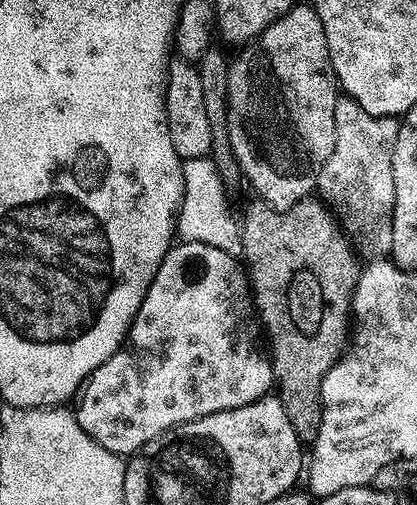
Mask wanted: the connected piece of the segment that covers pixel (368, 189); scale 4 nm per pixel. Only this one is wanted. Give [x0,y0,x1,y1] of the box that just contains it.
[315,95,400,259]

